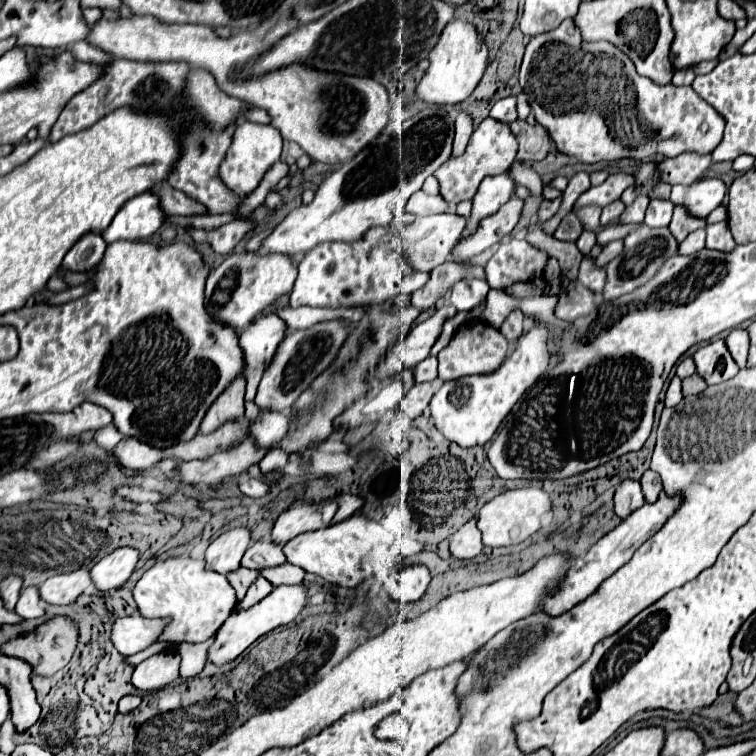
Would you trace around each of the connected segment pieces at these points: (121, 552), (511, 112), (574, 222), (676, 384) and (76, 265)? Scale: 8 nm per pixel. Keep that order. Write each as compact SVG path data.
M119 548L93 566L91 580L99 592L115 592L131 578L137 560L139 552L135 548Z
M509 96L509 98L503 98L499 100L493 108L491 108L491 118L499 120L499 122L505 122L505 124L511 124L517 120L517 110L515 110L515 98Z
M571 212L571 214L567 214L567 216L561 220L561 224L559 224L559 228L553 232L553 236L555 236L557 240L563 240L563 242L577 242L577 238L581 236L583 230L585 230L583 224L581 224L579 218Z
M675 376L675 378L669 382L667 394L665 394L665 406L667 406L667 408L677 406L681 400L683 400L683 394L681 394L681 380Z
M87 234L83 236L63 258L63 268L73 272L87 272L99 264L99 258L105 254L105 240L101 234Z

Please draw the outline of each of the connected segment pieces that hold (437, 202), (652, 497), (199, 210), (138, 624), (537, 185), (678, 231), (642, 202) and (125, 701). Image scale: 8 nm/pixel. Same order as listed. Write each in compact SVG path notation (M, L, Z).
M423 190L415 192L409 202L407 202L407 212L415 214L415 216L431 216L431 214L443 214L443 212L451 212L453 208L441 198L441 196L429 196Z
M647 470L641 478L641 486L643 486L643 494L645 494L645 500L651 504L659 498L663 486L661 486L661 478L659 474L655 474L653 470Z
M159 182L153 192L159 192L163 210L171 216L205 216L207 208L201 202L195 202L187 194L171 188L167 182Z
M141 614L117 618L111 626L111 642L123 656L137 654L139 650L145 650L155 642L155 638L163 630L163 624L163 620L149 620Z
M515 162L515 164L511 166L511 178L515 178L515 184L525 186L533 196L541 196L543 182L541 182L541 178L537 176L537 172L535 172L533 168L529 168L527 164Z
M675 206L675 212L673 212L673 220L669 224L669 230L671 234L675 234L675 240L681 244L691 232L699 230L699 228L705 228L705 220L701 218L693 218L685 212L683 206Z
M639 196L635 198L633 204L629 204L625 208L625 212L621 214L621 224L641 224L645 218L645 210L649 206L649 198L647 196Z
M125 696L125 698L121 698L117 712L119 712L119 714L129 714L129 712L135 710L139 704L141 704L141 698L139 698L139 696Z

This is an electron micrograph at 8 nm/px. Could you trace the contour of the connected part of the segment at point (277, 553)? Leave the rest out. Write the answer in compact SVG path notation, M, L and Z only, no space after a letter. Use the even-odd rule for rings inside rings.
M259 540L247 548L241 566L251 568L251 570L265 570L265 568L281 566L285 562L287 562L287 558L279 544L275 544L271 540Z

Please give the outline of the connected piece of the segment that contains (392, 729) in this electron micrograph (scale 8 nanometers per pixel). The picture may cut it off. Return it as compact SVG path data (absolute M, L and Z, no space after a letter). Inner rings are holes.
M391 714L387 718L383 718L383 722L379 722L379 726L375 728L375 738L379 740L397 740L401 738L401 718L397 714Z

